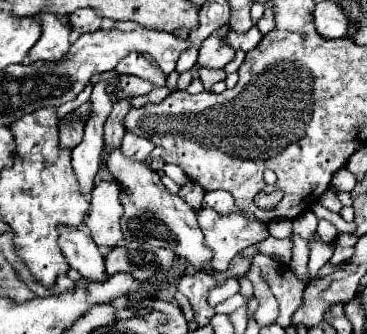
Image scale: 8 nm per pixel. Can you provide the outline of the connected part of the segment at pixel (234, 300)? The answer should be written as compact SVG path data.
M237 293L237 295L229 297L227 301L219 303L219 305L215 307L215 313L225 313L225 315L229 315L229 313L233 313L235 309L239 309L243 303L245 303L245 299L243 299L243 297Z

